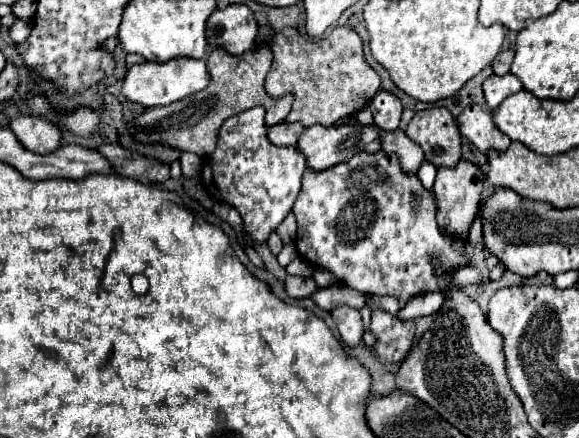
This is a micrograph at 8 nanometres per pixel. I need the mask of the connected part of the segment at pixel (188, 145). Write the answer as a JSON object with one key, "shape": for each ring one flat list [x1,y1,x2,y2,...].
{"shape":[[261,46,241,56,233,56,227,54,227,50,223,48,215,48,207,58,207,72,211,76,207,88,203,88,193,96,177,100,169,106,145,108,129,122,131,136,141,144,167,144,179,152,195,152,201,158,207,158,213,154,217,146,217,132,221,122,229,116,241,114,253,106,263,106,267,110,265,114,267,126,283,122,291,110,293,100,291,98,273,100,265,92,263,84,271,68,271,58,273,56,269,52,269,46]]}

